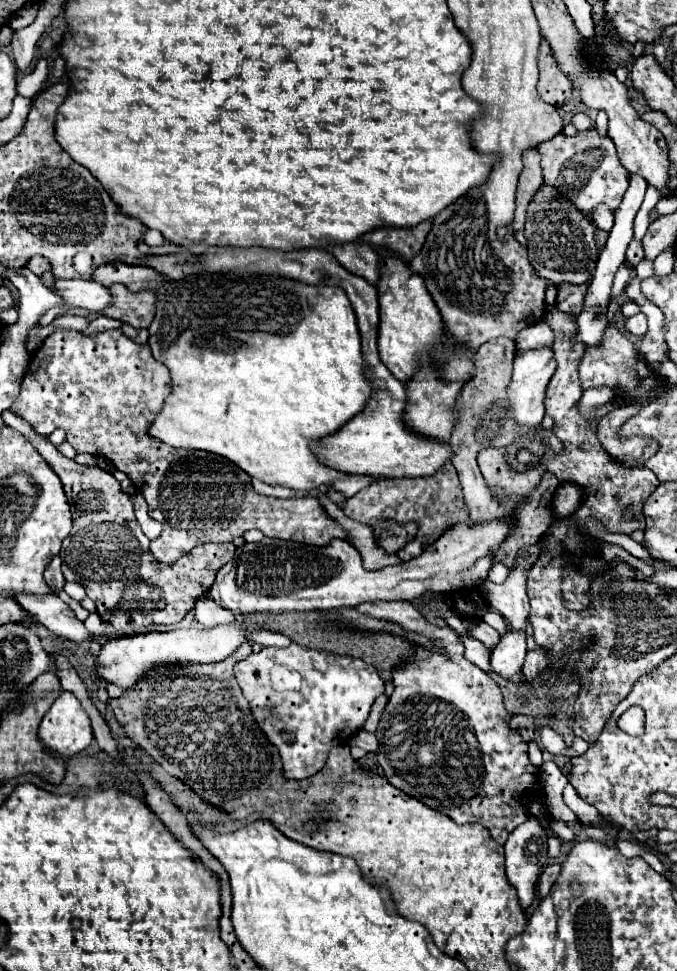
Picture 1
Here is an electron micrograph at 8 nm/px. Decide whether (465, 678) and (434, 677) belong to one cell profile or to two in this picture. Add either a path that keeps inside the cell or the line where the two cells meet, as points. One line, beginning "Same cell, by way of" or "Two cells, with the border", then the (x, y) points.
Same cell, by way of (449, 682)

